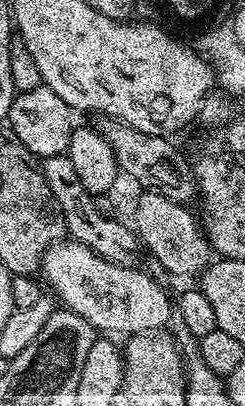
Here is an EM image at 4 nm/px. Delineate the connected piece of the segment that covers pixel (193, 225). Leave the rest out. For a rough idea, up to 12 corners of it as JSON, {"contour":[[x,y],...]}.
{"contour":[[145,190],[137,239],[173,276],[215,253],[184,204]]}

